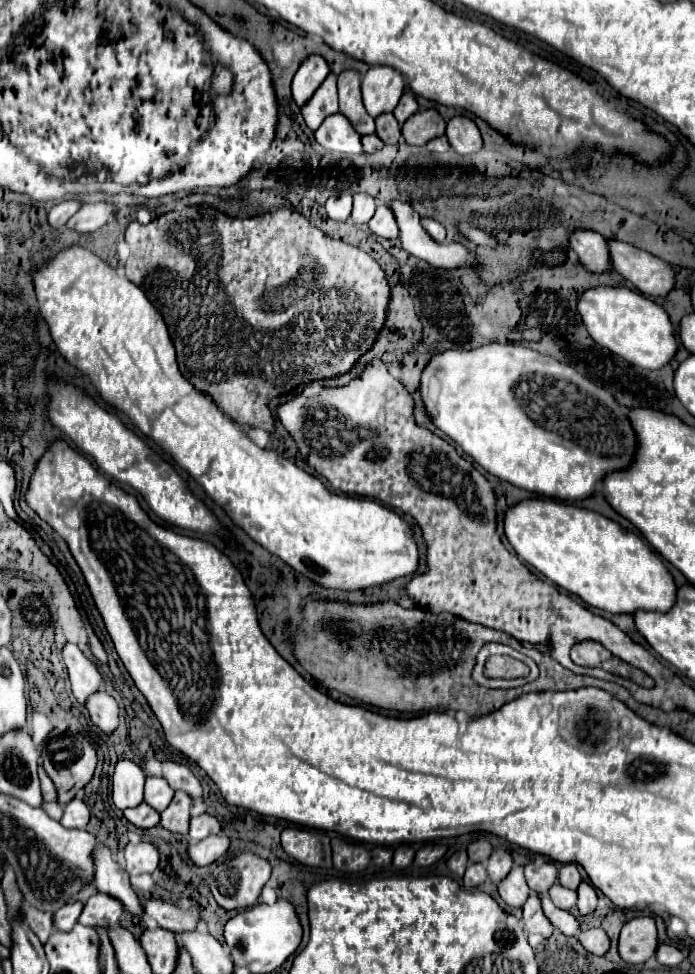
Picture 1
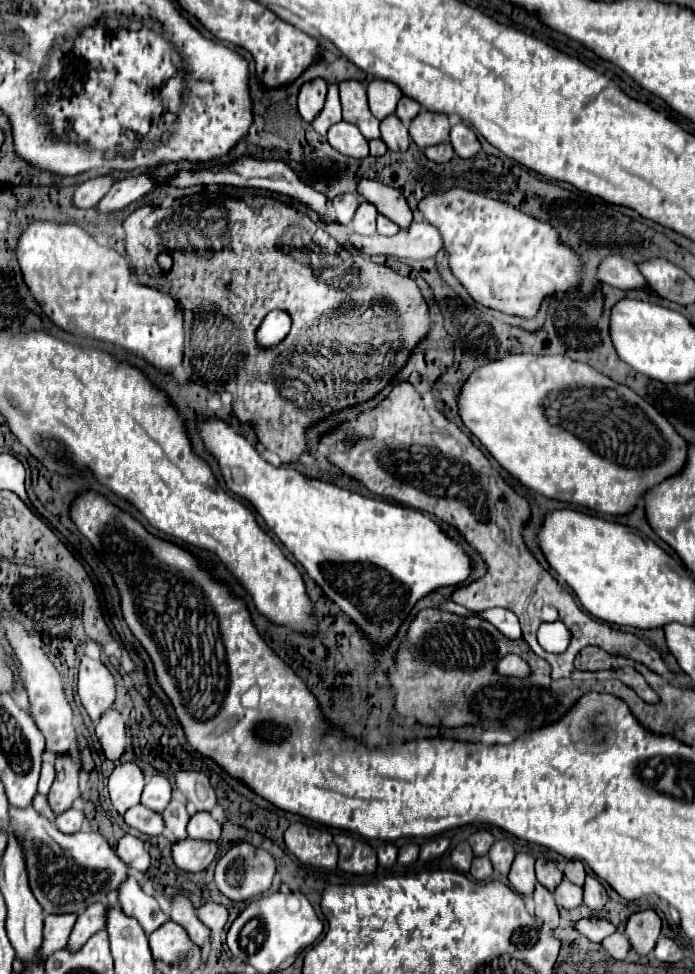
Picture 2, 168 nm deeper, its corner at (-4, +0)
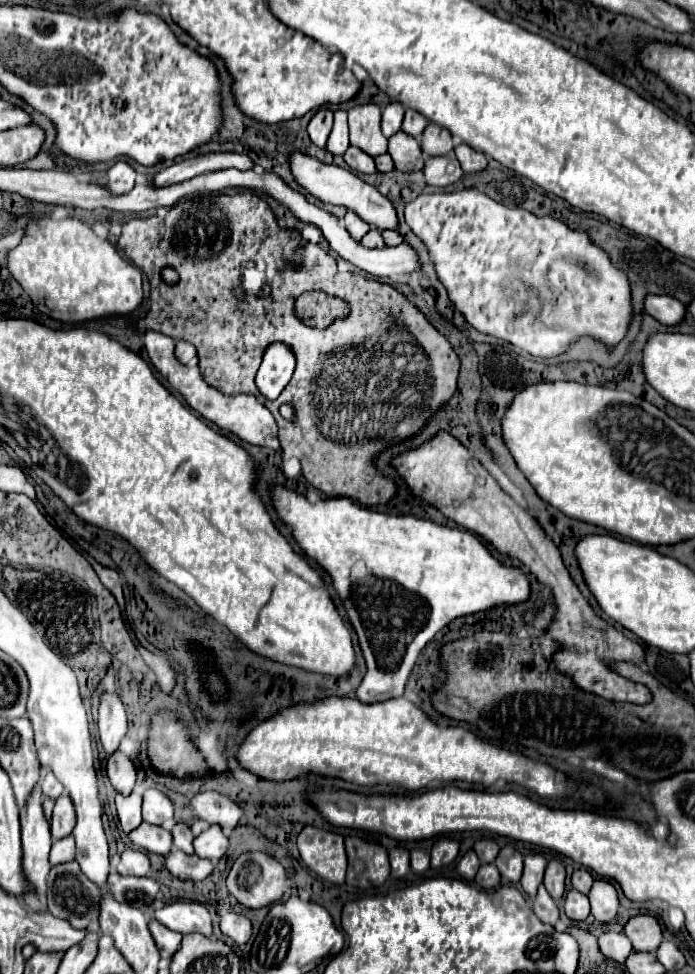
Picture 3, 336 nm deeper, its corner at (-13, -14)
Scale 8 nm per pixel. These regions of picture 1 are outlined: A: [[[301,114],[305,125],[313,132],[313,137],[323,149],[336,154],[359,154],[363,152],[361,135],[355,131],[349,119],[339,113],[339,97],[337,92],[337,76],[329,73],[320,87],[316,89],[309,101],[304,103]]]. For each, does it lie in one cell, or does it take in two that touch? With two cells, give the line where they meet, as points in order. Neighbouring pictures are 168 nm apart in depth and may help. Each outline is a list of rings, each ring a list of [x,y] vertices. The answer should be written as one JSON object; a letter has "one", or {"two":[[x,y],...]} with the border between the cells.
{"A":{"two":[[338,113],[330,115],[315,132]]}}

